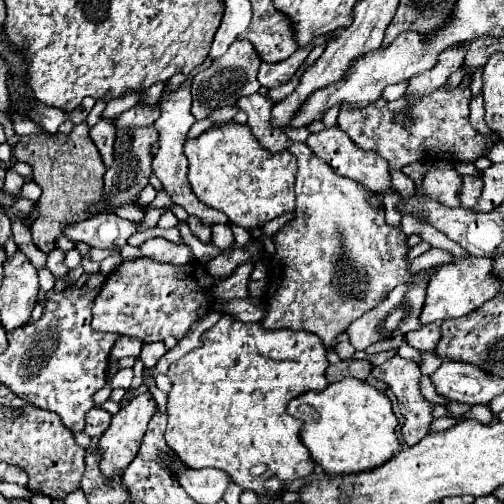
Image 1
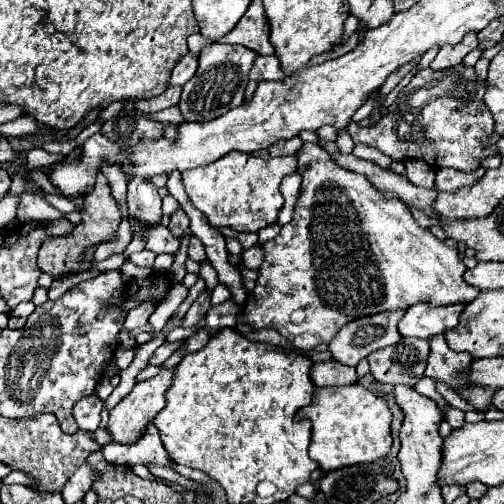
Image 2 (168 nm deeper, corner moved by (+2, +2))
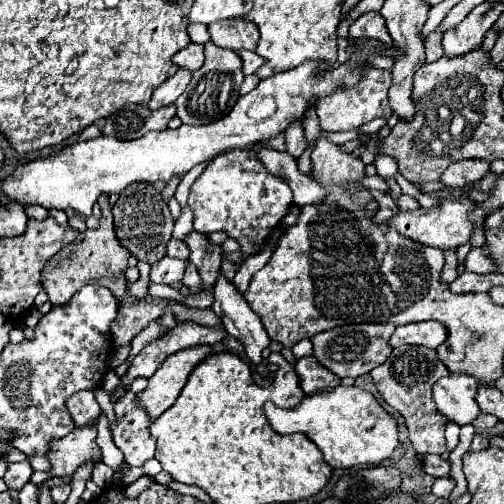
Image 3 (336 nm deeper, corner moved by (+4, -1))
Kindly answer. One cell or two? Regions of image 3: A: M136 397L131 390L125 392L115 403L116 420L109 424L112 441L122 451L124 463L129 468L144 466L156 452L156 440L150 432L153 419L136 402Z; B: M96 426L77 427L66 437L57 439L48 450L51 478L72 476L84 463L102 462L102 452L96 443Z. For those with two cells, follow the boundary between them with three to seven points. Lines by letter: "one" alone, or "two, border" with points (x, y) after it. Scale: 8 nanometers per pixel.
A: one
B: one

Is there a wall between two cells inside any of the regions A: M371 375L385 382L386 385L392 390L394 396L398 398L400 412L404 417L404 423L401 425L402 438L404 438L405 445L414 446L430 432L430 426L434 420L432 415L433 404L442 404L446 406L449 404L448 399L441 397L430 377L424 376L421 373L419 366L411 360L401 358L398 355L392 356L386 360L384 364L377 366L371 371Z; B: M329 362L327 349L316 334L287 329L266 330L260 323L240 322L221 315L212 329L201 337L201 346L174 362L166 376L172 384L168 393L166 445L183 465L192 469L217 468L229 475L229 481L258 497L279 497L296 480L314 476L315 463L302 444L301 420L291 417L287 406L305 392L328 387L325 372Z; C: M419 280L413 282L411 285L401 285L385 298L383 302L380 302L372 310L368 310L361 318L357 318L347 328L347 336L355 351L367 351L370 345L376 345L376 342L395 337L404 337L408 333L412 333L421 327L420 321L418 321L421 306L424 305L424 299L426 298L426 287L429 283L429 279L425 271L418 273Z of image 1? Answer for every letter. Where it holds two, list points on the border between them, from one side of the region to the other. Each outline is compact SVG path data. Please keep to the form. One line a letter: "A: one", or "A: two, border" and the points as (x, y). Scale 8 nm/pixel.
A: two, border (422, 374), (419, 381), (419, 390), (432, 404)
B: one
C: one

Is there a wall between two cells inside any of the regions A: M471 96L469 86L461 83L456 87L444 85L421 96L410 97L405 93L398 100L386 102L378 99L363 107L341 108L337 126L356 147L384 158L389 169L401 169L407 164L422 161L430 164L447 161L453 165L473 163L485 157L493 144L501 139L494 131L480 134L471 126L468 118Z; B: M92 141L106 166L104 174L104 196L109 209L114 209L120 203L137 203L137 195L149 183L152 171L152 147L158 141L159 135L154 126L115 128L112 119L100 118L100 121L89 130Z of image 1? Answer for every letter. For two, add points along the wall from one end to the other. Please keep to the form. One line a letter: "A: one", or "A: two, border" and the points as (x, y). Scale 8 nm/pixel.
A: one
B: two, border (116, 129), (112, 147), (113, 160), (106, 169)

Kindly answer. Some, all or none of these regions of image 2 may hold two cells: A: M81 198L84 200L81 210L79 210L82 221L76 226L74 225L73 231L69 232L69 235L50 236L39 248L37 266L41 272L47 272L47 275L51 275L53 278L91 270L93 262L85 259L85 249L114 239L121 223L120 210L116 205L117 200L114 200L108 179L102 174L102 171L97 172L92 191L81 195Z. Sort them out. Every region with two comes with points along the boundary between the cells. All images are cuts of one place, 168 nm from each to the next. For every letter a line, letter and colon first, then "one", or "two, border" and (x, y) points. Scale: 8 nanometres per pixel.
A: one

